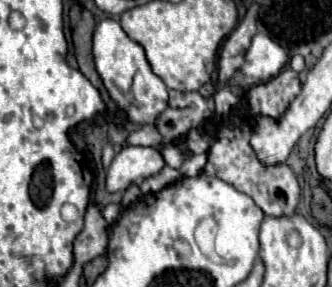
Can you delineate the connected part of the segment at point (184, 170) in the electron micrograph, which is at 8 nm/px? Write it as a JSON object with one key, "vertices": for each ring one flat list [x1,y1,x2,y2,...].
{"vertices":[[194,154,190,160,186,160,182,166,180,166,180,174,182,176,198,176,198,172,204,168,206,164,206,154]]}

